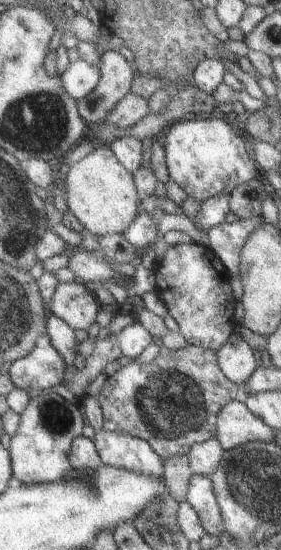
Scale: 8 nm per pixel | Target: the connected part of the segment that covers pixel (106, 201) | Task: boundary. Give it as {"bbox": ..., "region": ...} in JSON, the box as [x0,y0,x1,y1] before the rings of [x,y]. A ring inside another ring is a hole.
{"bbox":[63,144,140,236],"region":[[[96,144],[91,153],[71,163],[63,180],[67,209],[83,225],[84,232],[95,236],[121,234],[138,214],[140,201],[133,176],[114,158],[107,145]]]}

